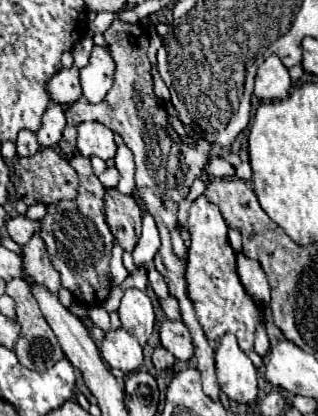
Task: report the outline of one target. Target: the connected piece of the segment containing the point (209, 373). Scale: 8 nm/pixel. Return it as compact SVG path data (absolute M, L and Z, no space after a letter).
M115 19L111 27L103 33L107 51L113 57L115 63L115 73L113 73L113 87L105 95L105 99L97 105L87 103L85 97L75 101L65 109L67 117L67 127L63 131L63 139L59 141L59 149L63 151L65 157L75 155L75 133L77 125L83 121L99 121L107 125L111 131L119 133L125 141L125 145L133 151L135 159L135 183L137 183L137 193L145 205L145 211L155 219L157 229L161 233L161 247L155 255L155 267L159 273L163 273L169 293L179 299L183 323L189 327L193 345L195 345L195 357L197 357L197 369L201 371L203 377L203 391L219 399L219 385L215 377L215 361L213 361L213 347L209 345L203 329L199 329L199 321L195 317L195 309L191 309L191 301L187 301L187 285L183 285L183 261L175 257L171 249L171 231L177 227L177 205L181 199L187 197L191 183L195 177L201 175L201 171L207 165L209 159L209 149L211 145L207 143L205 137L197 137L191 133L195 145L185 145L181 137L175 133L171 123L167 121L167 111L165 103L153 93L153 79L151 79L151 65L147 59L147 47L149 47L149 35L147 29L141 23L125 23L121 19Z

